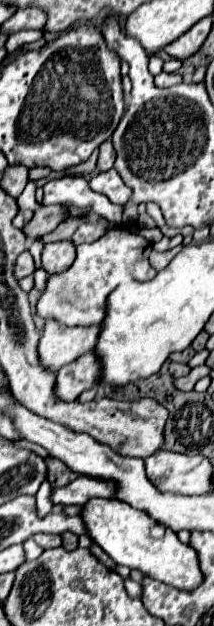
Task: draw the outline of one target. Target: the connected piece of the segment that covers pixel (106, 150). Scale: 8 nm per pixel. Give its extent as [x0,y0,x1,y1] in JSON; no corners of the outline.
[98,142,116,170]

